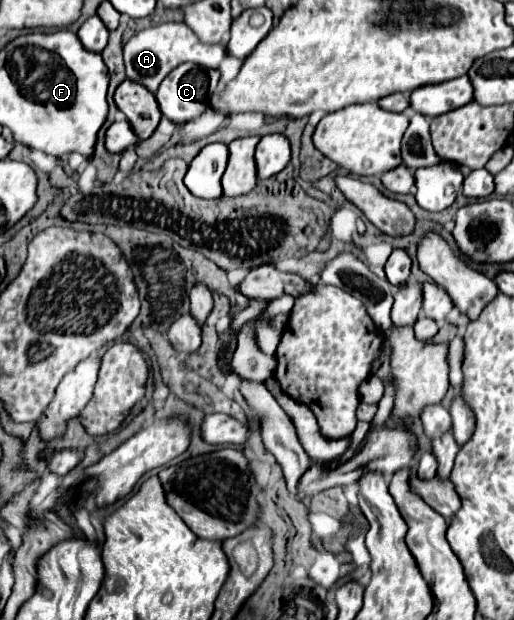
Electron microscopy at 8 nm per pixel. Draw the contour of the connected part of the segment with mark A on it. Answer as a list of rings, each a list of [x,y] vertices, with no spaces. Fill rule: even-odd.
[[[158,24],[152,28],[146,28],[138,34],[134,34],[122,48],[124,52],[124,64],[126,64],[126,78],[132,82],[138,82],[146,86],[148,90],[156,92],[160,82],[180,64],[194,62],[204,68],[218,68],[220,62],[226,58],[226,46],[224,44],[202,44],[198,42],[196,34],[186,24]]]

